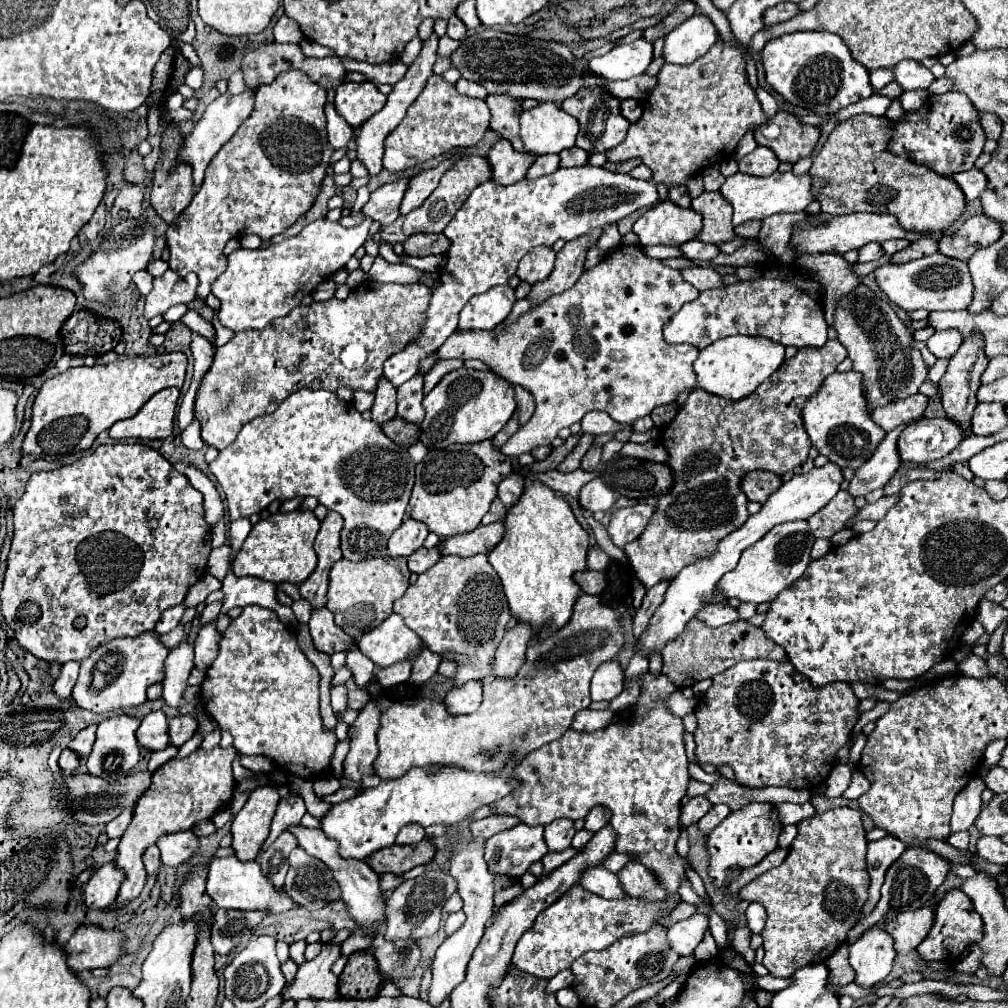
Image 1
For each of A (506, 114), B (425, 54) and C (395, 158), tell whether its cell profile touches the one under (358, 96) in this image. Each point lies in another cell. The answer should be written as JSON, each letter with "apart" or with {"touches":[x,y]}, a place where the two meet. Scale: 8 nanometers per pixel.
{"A":"apart","B":{"touches":[374,113]},"C":"apart"}

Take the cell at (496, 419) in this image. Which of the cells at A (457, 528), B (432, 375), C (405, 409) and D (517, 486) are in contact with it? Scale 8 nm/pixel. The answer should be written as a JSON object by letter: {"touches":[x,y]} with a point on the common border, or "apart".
{"A":{"touches":[459,443]},"B":{"touches":[441,379]},"C":{"touches":[424,409]},"D":"apart"}

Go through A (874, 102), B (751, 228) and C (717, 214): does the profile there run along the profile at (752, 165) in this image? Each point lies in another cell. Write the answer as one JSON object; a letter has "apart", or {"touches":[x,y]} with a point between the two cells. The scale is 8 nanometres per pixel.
{"A":"apart","B":"apart","C":"apart"}

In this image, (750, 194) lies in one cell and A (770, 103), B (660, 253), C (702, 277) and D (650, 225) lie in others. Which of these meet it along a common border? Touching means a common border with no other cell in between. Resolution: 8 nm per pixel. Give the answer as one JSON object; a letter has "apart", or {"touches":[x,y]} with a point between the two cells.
{"A":"apart","B":"apart","C":"apart","D":"apart"}

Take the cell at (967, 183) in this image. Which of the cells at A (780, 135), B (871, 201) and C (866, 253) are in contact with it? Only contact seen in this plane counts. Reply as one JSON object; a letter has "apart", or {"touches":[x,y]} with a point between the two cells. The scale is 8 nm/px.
{"A":"apart","B":{"touches":[960,188]},"C":"apart"}

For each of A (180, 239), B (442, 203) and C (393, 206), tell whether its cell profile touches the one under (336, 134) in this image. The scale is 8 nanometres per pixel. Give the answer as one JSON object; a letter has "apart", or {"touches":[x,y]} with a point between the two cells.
{"A":{"touches":[326,127]},"B":"apart","C":"apart"}

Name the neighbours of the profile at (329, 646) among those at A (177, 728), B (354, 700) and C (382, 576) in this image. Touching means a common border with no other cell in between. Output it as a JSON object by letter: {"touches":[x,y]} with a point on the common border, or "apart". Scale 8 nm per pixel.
{"A":"apart","B":"apart","C":{"touches":[338,625]}}

